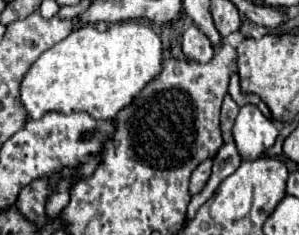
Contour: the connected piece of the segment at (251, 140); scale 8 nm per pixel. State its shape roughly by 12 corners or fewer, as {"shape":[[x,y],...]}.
{"shape":[[246,104],[234,122],[244,160],[274,146],[278,128]]}

